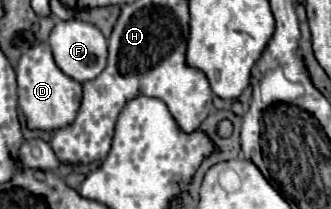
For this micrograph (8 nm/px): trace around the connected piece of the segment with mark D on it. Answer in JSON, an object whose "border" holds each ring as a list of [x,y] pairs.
{"border":[[[38,43],[30,47],[20,57],[16,75],[18,75],[18,105],[26,117],[28,129],[56,131],[74,121],[80,107],[80,99],[82,99],[82,85],[60,71],[60,67],[54,63],[54,57],[48,45]]]}

